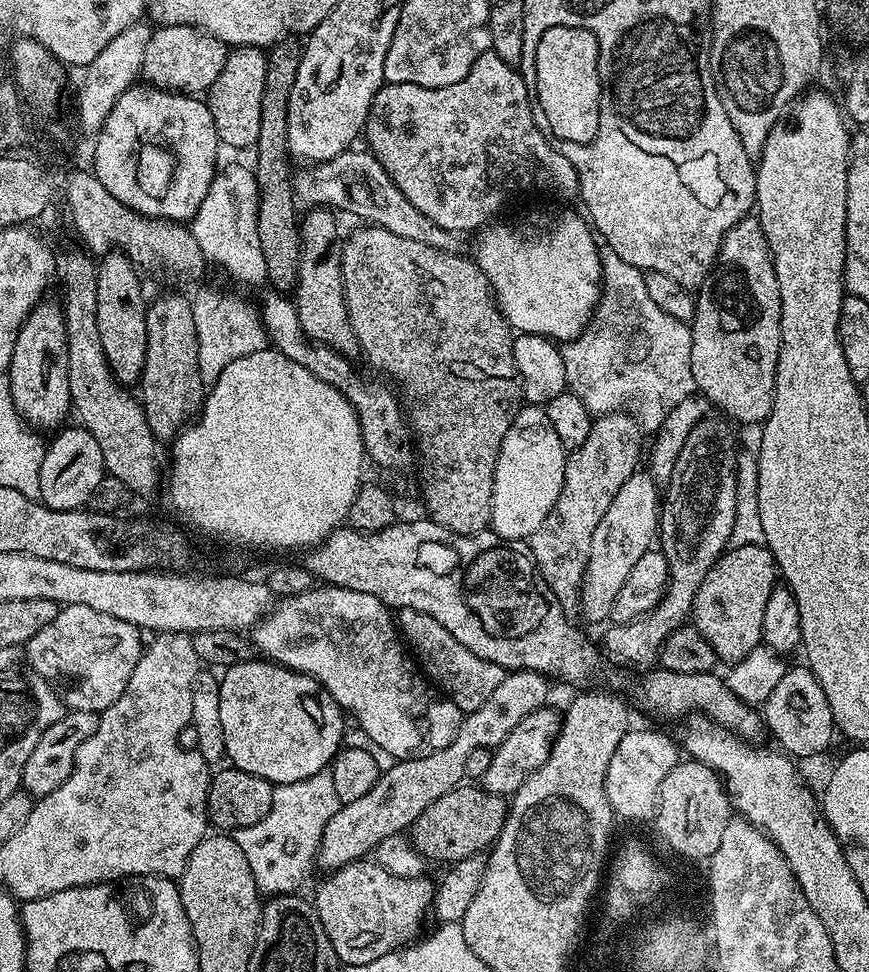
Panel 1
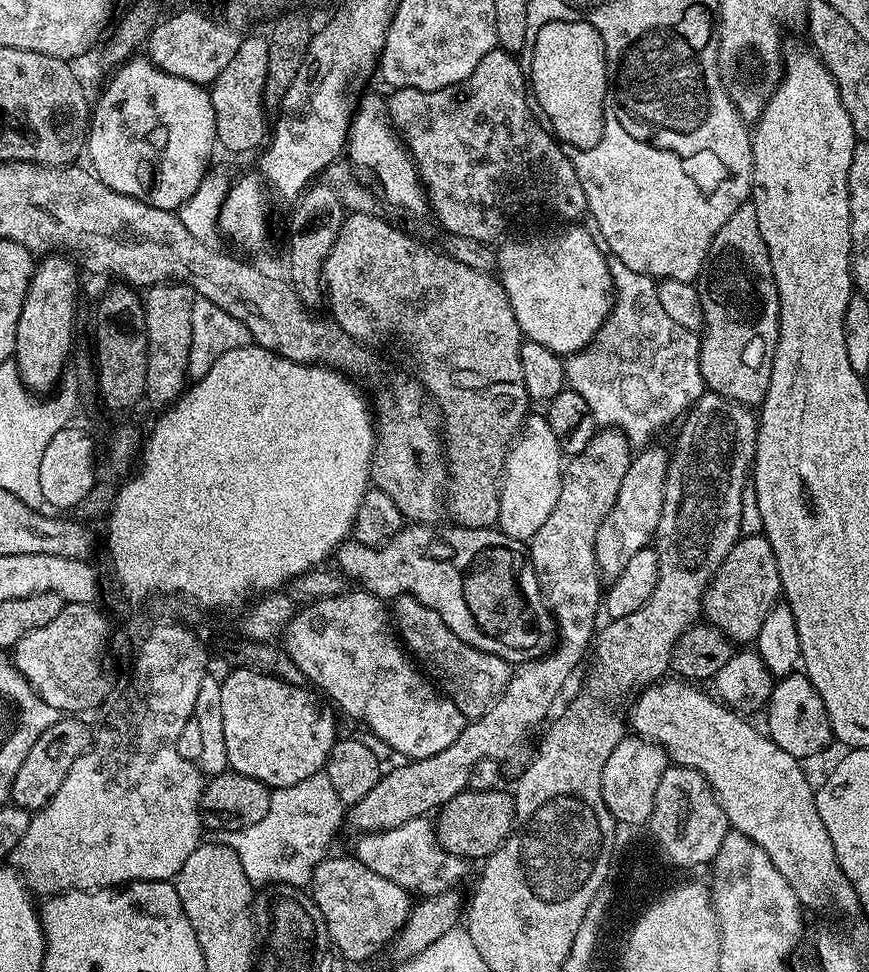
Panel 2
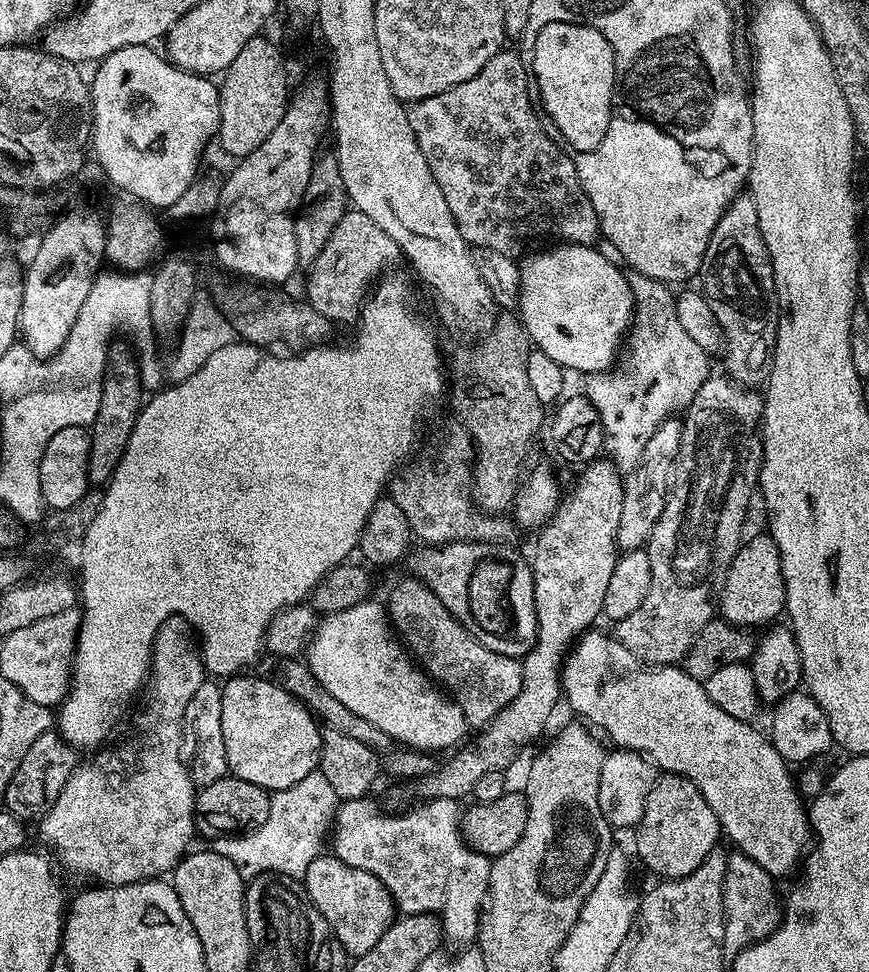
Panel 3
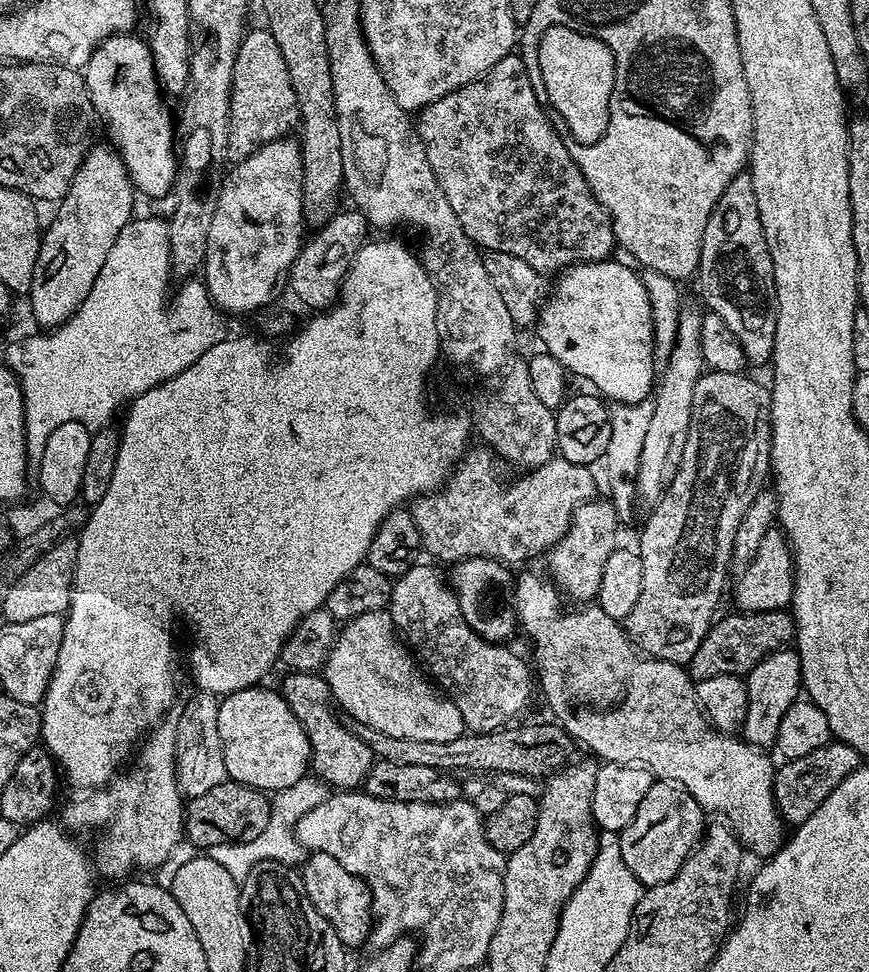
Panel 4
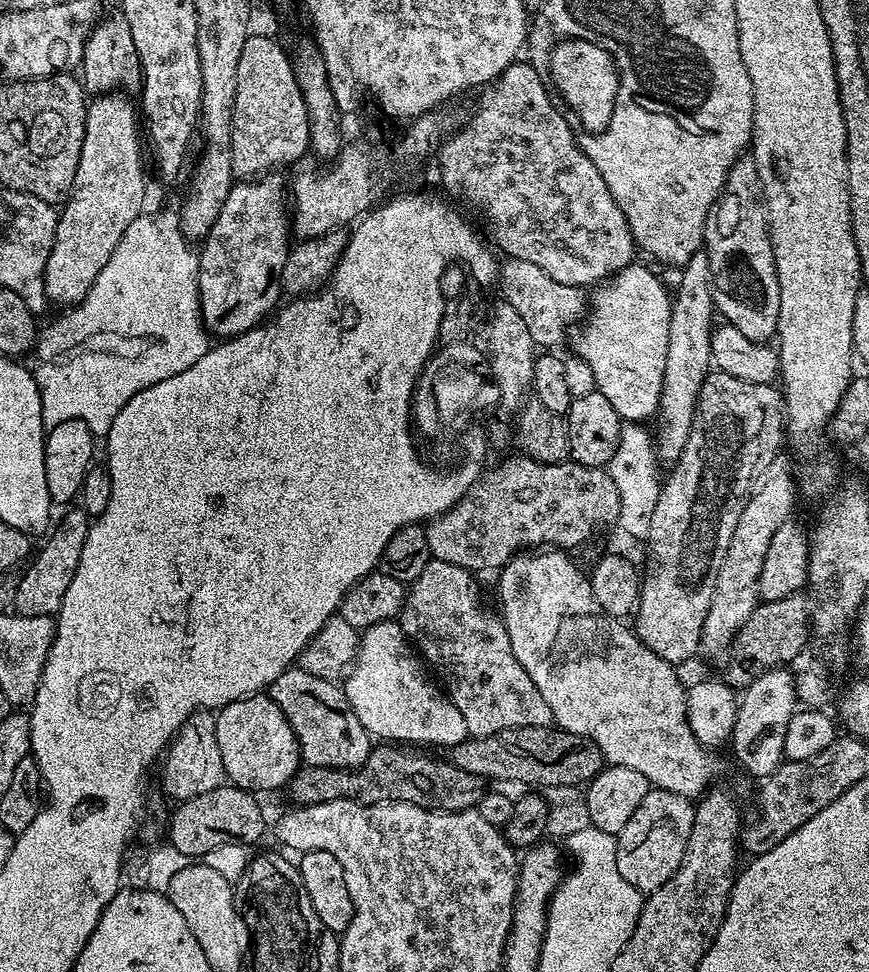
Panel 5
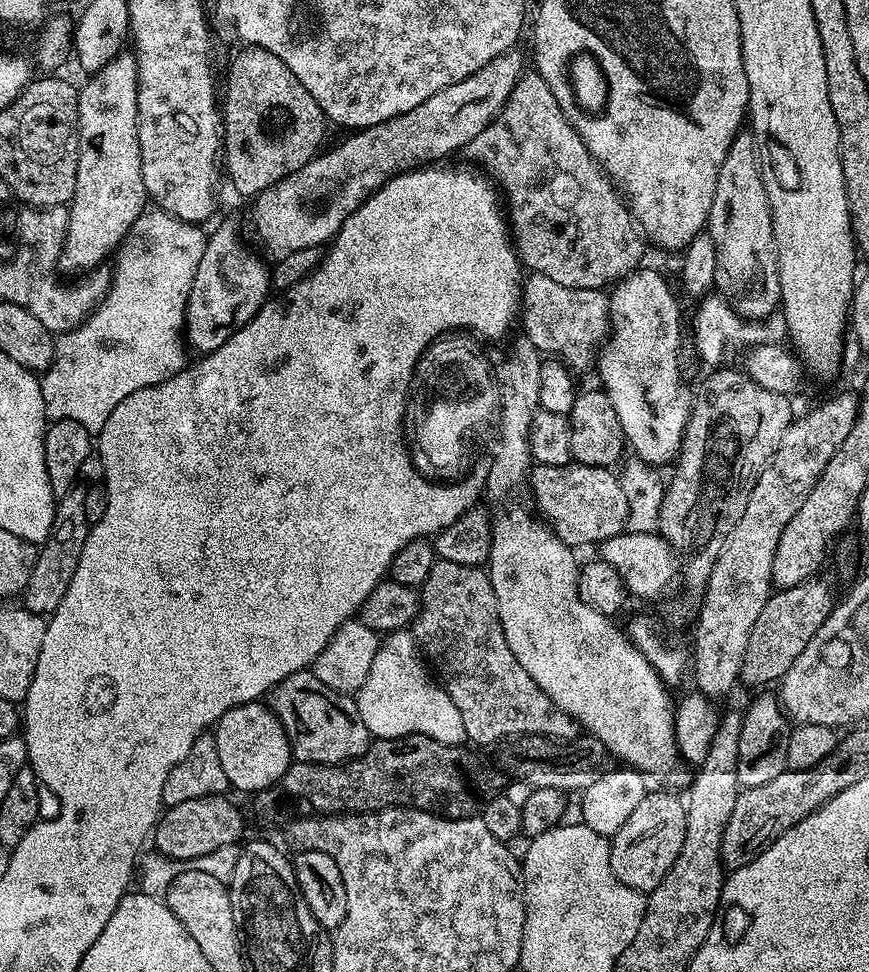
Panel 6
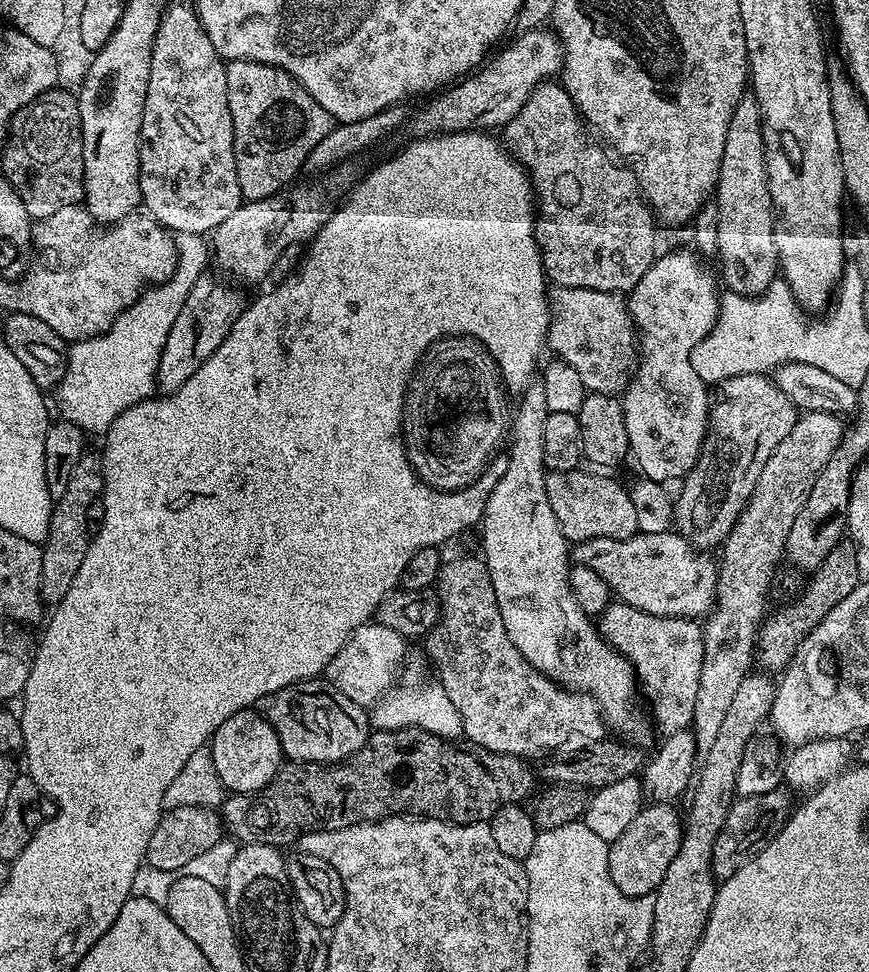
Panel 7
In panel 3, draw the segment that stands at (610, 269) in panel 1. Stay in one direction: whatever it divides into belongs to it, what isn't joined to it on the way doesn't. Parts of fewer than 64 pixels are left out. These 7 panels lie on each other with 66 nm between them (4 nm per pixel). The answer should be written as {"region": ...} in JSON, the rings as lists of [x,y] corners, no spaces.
{"region":[[[639,274],[633,275],[630,283],[636,307],[626,333],[628,360],[603,372],[587,373],[582,388],[583,395],[600,415],[607,455],[624,474],[638,466],[646,442],[650,442],[660,423],[669,419],[676,407],[687,409],[702,382],[706,382],[710,375],[709,353],[704,352],[686,330],[682,330],[673,293],[668,293],[669,285],[663,280],[651,280]]]}

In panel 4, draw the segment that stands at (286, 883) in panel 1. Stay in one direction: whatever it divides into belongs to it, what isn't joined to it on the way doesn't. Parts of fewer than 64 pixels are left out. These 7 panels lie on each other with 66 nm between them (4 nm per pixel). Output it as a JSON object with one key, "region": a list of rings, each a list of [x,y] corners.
{"region":[[[312,774],[303,776],[298,782],[294,782],[294,786],[286,786],[271,797],[270,822],[266,822],[266,830],[262,830],[262,834],[258,834],[258,838],[210,846],[207,848],[206,854],[210,858],[214,858],[214,862],[221,864],[223,869],[230,874],[230,878],[234,878],[237,882],[242,882],[246,878],[246,874],[250,874],[250,870],[254,870],[254,866],[258,862],[273,860],[289,866],[299,865],[305,859],[306,850],[296,837],[298,818],[302,818],[304,814],[320,805],[327,795],[327,785],[319,777]]]}

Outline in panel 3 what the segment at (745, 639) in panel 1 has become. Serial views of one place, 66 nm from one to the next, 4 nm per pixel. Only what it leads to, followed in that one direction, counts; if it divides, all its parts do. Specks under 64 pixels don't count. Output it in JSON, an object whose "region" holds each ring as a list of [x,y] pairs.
{"region":[[[767,535],[745,539],[730,562],[724,582],[718,589],[718,612],[723,619],[739,628],[756,630],[759,624],[768,626],[776,615],[785,611],[786,586],[782,578],[782,562],[778,546]]]}

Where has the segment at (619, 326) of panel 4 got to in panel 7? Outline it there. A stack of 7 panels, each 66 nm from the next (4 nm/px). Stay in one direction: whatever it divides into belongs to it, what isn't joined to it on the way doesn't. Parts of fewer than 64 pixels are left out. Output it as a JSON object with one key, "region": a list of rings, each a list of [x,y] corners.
{"region":[[[691,247],[688,248],[657,258],[650,270],[642,274],[638,286],[634,286],[626,296],[628,312],[639,336],[636,370],[622,393],[628,451],[631,459],[636,459],[637,466],[644,471],[641,473],[657,482],[683,481],[694,466],[704,445],[704,436],[708,433],[710,388],[691,365],[690,354],[715,326],[720,297],[714,272],[712,277],[711,270],[700,265],[701,257]]]}

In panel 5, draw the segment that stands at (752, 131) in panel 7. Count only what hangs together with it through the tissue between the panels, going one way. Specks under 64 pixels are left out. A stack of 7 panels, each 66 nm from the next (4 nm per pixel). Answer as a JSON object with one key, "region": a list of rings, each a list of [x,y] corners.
{"region":[[[741,155],[728,168],[724,191],[706,218],[702,251],[708,256],[715,311],[719,315],[721,312],[727,323],[742,330],[746,338],[768,342],[776,336],[780,291],[768,218],[759,188],[755,160],[751,155]]]}

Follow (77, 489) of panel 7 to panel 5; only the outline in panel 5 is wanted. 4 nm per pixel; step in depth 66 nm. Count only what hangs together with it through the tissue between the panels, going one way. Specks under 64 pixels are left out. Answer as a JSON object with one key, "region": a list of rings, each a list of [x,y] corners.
{"region":[[[80,506],[69,507],[65,512],[68,513],[57,524],[55,521],[54,527],[47,533],[48,541],[45,542],[44,549],[37,556],[35,553],[31,557],[30,563],[23,569],[24,577],[19,577],[14,605],[19,615],[55,617],[60,611],[66,590],[70,590],[70,578],[74,578],[74,570],[78,570],[82,546],[86,546],[90,517]]]}

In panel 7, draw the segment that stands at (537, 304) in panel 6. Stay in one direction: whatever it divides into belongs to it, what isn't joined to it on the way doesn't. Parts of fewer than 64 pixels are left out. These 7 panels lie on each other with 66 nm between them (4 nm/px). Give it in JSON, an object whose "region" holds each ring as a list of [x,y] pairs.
{"region":[[[553,287],[550,292],[550,319],[546,344],[549,349],[553,348],[556,351],[553,353],[559,359],[574,366],[588,392],[601,392],[607,396],[623,393],[638,363],[636,326],[632,323],[632,315],[628,312],[625,297],[614,292]]]}

